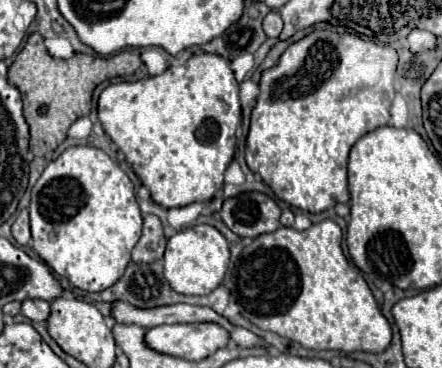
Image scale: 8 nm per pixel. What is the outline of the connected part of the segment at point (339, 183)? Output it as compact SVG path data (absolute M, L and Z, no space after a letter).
M313 30L311 34L307 34L305 38L301 38L299 42L293 42L281 56L279 64L271 70L265 70L261 74L261 82L259 82L259 96L257 96L257 104L253 108L253 114L251 114L251 128L249 128L249 136L247 136L247 152L245 152L245 160L247 160L247 166L261 174L263 182L275 192L275 196L303 212L309 212L309 214L319 214L323 210L329 210L329 208L335 208L335 204L347 204L349 202L349 188L347 188L347 160L349 160L349 152L353 148L353 144L363 138L365 134L373 132L375 128L381 128L381 126L387 126L389 120L391 120L391 114L389 114L389 108L391 108L391 102L393 102L393 96L395 96L395 88L393 88L393 82L395 82L395 68L397 68L397 52L391 48L391 46L379 46L375 44L373 40L363 40L359 38L357 34L337 34L337 32L331 32L331 30Z

